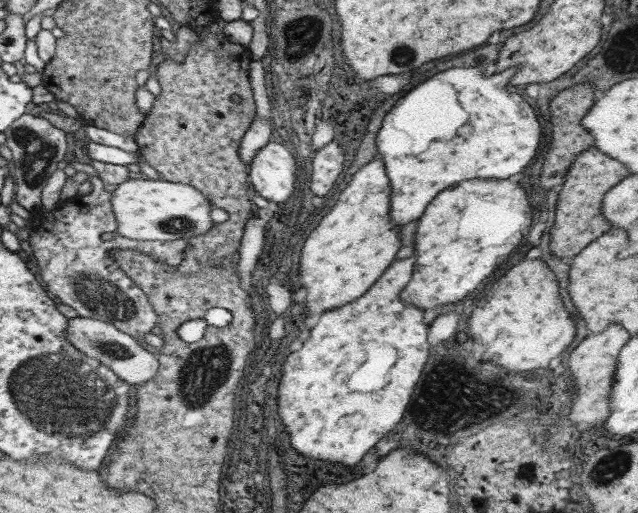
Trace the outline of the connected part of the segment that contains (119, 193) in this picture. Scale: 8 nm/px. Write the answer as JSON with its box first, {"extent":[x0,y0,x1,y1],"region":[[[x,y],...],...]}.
{"extent":[109,179,216,241],"region":[[[132,179],[117,184],[109,203],[115,217],[115,235],[141,241],[176,241],[205,235],[216,224],[209,218],[208,199],[193,186],[177,182]]]}

